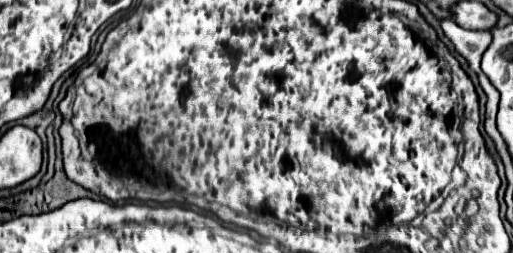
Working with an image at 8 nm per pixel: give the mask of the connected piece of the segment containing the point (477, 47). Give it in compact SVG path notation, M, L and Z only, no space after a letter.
M448 19L442 21L442 29L464 59L474 59L476 55L480 57L482 51L486 51L488 45L492 43L490 31L466 31Z

